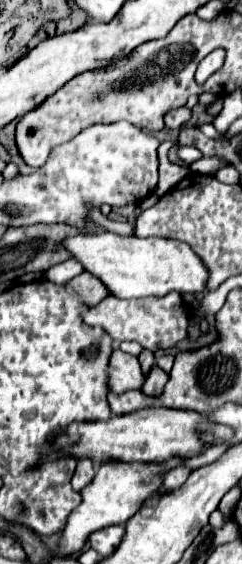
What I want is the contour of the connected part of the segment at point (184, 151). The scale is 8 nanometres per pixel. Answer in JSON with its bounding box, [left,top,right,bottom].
[179,147,203,165]

